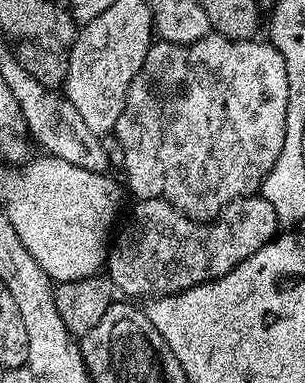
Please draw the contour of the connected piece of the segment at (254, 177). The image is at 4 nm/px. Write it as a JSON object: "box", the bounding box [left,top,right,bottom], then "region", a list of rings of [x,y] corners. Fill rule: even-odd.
{"box":[113,34,289,222],"region":[[[218,34],[206,36],[196,44],[152,43],[141,70],[135,75],[131,89],[127,95],[127,105],[117,122],[113,133],[114,139],[125,150],[125,166],[122,171],[127,175],[127,184],[135,195],[136,201],[164,200],[174,206],[176,212],[188,216],[190,220],[210,222],[231,205],[234,200],[243,196],[254,196],[262,189],[265,178],[281,158],[281,150],[285,146],[285,134],[288,130],[287,111],[289,110],[289,78],[285,74],[285,58],[276,50],[274,44],[259,44],[254,40],[230,40]]]}

